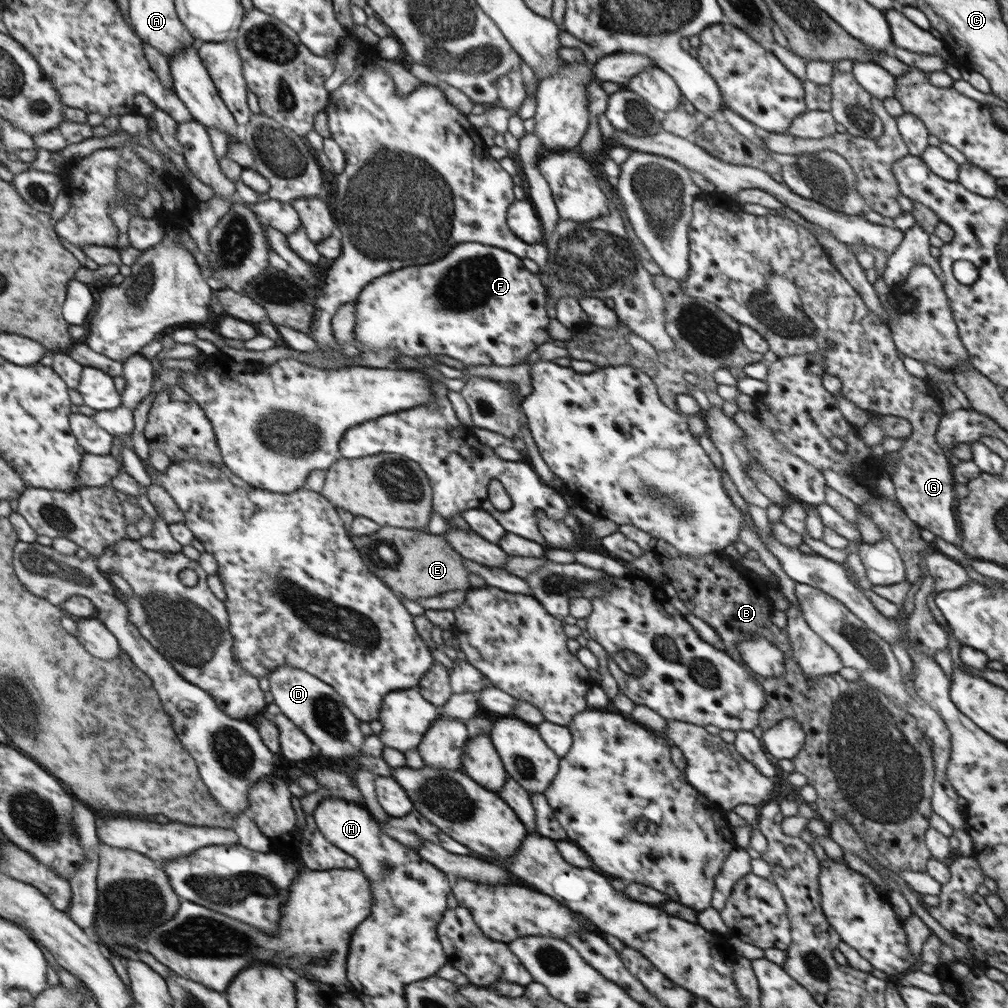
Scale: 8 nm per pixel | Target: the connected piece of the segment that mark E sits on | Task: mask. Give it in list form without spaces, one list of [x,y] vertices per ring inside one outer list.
[[[382,527],[375,534],[351,536],[351,540],[370,572],[399,596],[418,601],[448,590],[470,588],[468,570],[462,564],[464,558],[446,544],[443,535],[434,536],[418,529]]]

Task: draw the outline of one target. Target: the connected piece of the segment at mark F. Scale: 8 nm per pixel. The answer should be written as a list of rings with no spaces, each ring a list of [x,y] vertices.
[[[465,242],[464,244],[458,244],[446,258],[442,258],[438,262],[389,272],[367,284],[353,303],[356,310],[355,327],[350,337],[372,350],[388,350],[392,355],[411,356],[415,359],[418,356],[438,356],[441,354],[442,356],[456,358],[456,360],[460,360],[467,366],[477,364],[487,364],[488,366],[490,364],[497,364],[498,366],[520,365],[522,362],[526,362],[529,354],[535,352],[538,346],[551,341],[551,336],[549,335],[549,321],[551,318],[546,313],[546,301],[546,286],[544,286],[538,274],[534,274],[524,267],[521,258],[496,247],[475,242]]]

